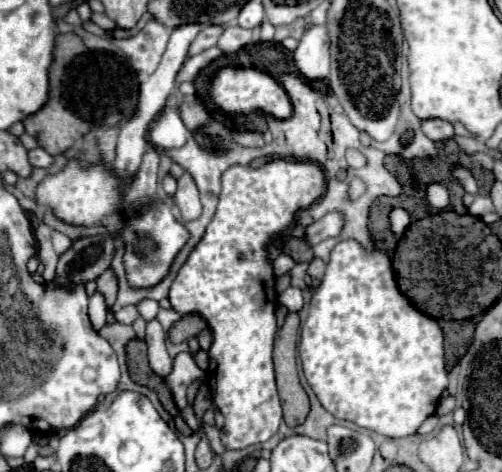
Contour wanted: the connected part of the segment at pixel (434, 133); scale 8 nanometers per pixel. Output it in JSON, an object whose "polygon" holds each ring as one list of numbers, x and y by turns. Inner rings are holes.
{"polygon":[[440,119,422,121,422,131,432,141,446,141,446,139,452,139,454,137,454,127,448,121,440,121]]}

